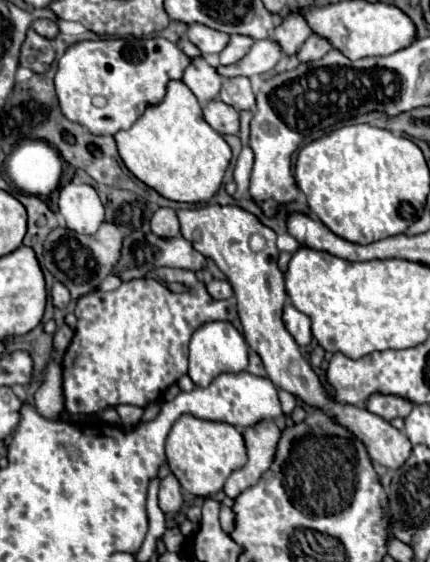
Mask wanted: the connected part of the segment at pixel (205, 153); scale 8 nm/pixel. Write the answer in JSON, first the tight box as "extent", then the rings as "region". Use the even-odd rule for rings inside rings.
{"extent":[115,80,231,202],"region":[[[169,80],[163,100],[149,104],[129,130],[119,130],[115,142],[121,160],[133,176],[177,202],[207,202],[215,196],[231,160],[231,148],[205,122],[201,104],[181,80]]]}

